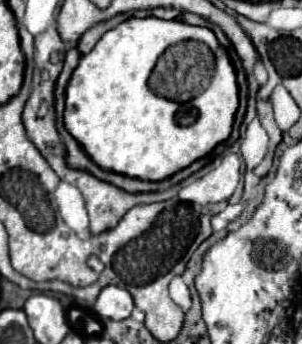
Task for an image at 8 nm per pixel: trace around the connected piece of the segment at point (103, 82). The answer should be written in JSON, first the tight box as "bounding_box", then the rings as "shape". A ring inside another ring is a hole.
{"bounding_box":[64,17,236,181],"shape":[[[132,17],[104,33],[96,47],[88,55],[82,55],[66,87],[64,121],[70,135],[102,169],[126,177],[162,181],[208,155],[218,143],[226,141],[236,111],[236,71],[226,49],[208,27],[188,25],[180,19],[166,21],[158,17]],[[186,39],[204,41],[218,57],[218,69],[204,93],[186,103],[176,103],[154,95],[148,87],[148,79],[158,57],[170,45]]]}

